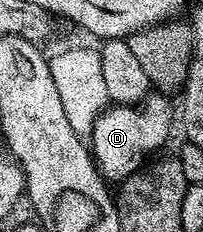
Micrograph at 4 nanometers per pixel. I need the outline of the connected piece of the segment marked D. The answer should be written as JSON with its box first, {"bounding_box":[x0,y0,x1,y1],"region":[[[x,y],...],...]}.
{"bounding_box":[91,94,175,181],"region":[[[149,94],[136,106],[109,106],[97,117],[91,137],[91,155],[97,171],[106,181],[126,180],[133,172],[141,169],[147,158],[154,155],[152,152],[156,148],[164,146],[169,136],[169,127],[175,124],[174,105],[172,108],[165,100],[168,99],[164,95]]]}

